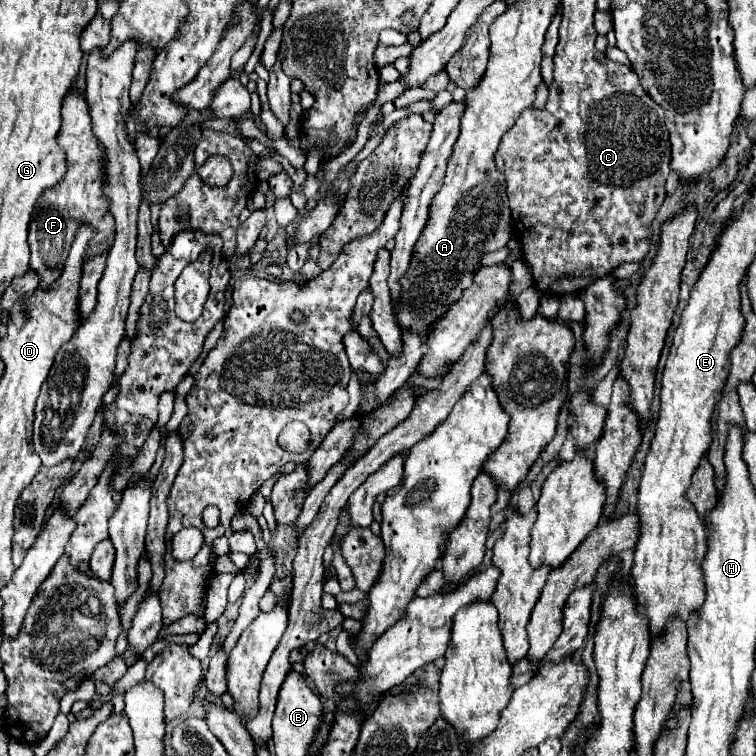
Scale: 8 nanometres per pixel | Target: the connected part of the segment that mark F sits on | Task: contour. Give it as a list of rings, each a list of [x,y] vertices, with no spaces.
[[[70,90],[62,104],[62,128],[56,136],[58,146],[66,154],[68,172],[56,188],[44,192],[34,206],[30,228],[28,228],[28,244],[30,244],[30,268],[40,278],[40,288],[52,286],[64,270],[66,256],[70,252],[70,244],[82,224],[88,224],[98,230],[98,234],[88,244],[88,260],[92,256],[102,254],[104,250],[112,248],[114,242],[114,220],[108,212],[106,196],[102,194],[102,168],[100,168],[100,146],[92,136],[88,104],[78,92]]]

